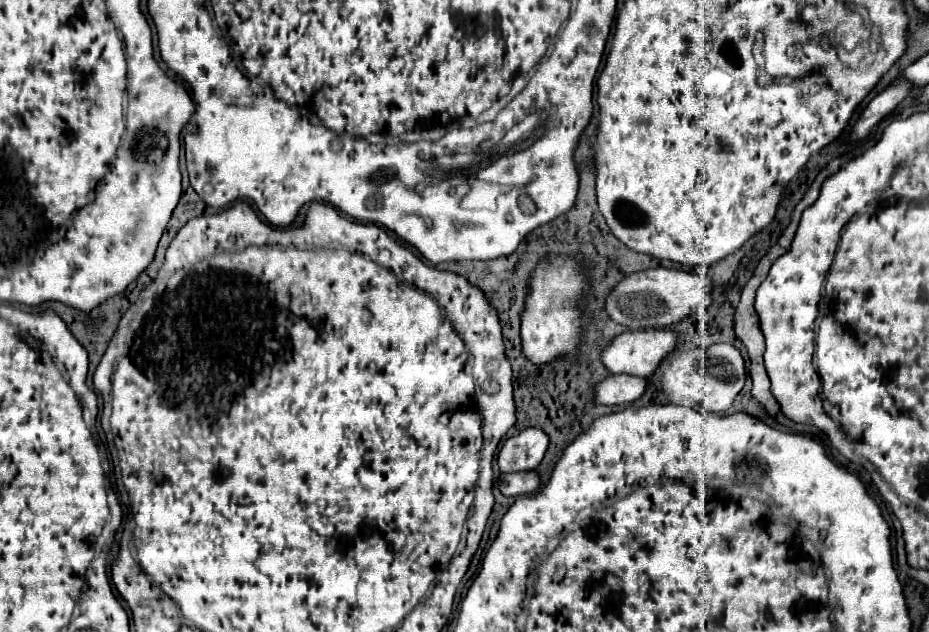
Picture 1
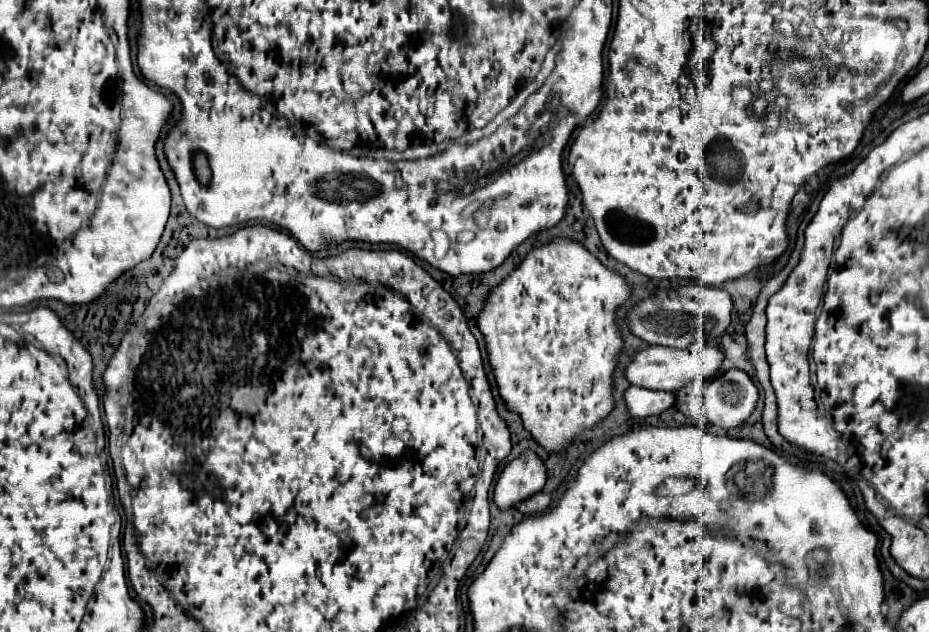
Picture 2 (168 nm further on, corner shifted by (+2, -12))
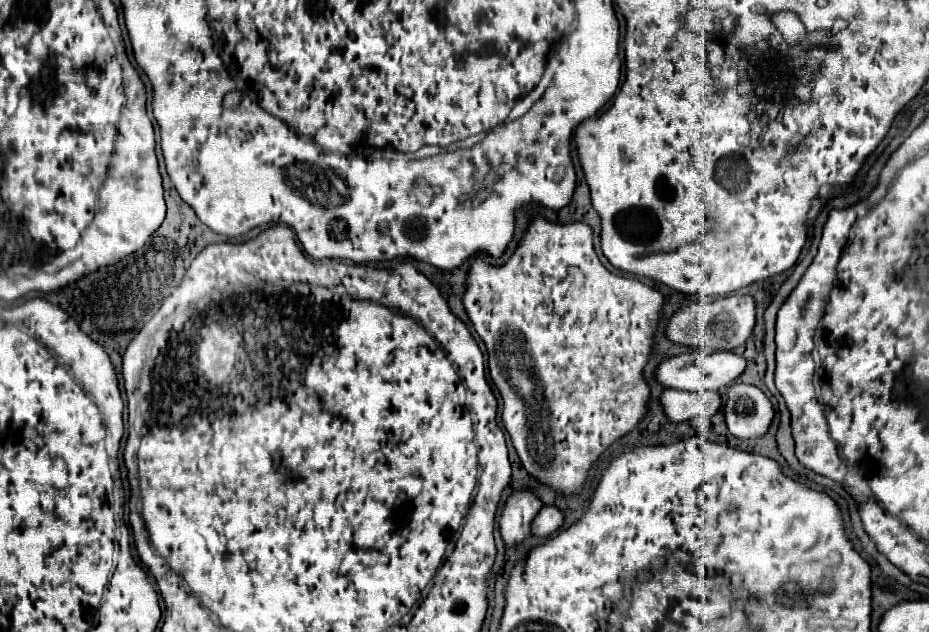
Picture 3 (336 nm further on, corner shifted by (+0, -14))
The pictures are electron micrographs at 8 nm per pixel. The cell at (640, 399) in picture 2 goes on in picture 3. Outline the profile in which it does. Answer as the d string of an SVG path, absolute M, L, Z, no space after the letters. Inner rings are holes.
M664 389L660 395L660 405L672 421L680 419L692 419L692 417L712 417L722 401L718 393L704 391L704 393L686 393L686 391L674 391L674 389Z

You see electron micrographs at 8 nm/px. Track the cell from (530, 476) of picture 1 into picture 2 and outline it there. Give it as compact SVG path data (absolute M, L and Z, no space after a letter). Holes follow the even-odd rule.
M538 493L538 495L534 495L534 497L530 497L530 499L522 501L522 503L518 503L516 509L520 513L524 513L524 515L540 515L540 513L546 513L548 511L550 503L552 503L552 497L550 495Z

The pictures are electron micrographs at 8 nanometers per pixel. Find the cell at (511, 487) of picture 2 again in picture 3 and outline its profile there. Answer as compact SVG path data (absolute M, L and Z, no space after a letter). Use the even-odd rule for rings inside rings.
M528 487L510 493L500 515L500 533L506 545L520 543L524 537L530 535L530 523L540 507L540 497Z

